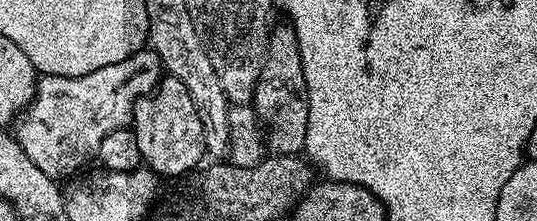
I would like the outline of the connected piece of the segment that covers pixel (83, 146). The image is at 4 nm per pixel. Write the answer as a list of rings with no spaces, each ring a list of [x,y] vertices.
[[[150,48],[138,50],[117,64],[105,64],[105,68],[97,68],[97,72],[89,72],[85,76],[42,75],[35,83],[33,100],[17,122],[17,137],[21,148],[25,148],[25,156],[29,156],[29,160],[33,160],[33,164],[37,164],[37,168],[50,178],[67,180],[78,175],[84,169],[82,166],[98,155],[101,140],[105,140],[109,132],[124,129],[132,121],[136,100],[151,93],[159,85],[160,77],[161,63]]]

